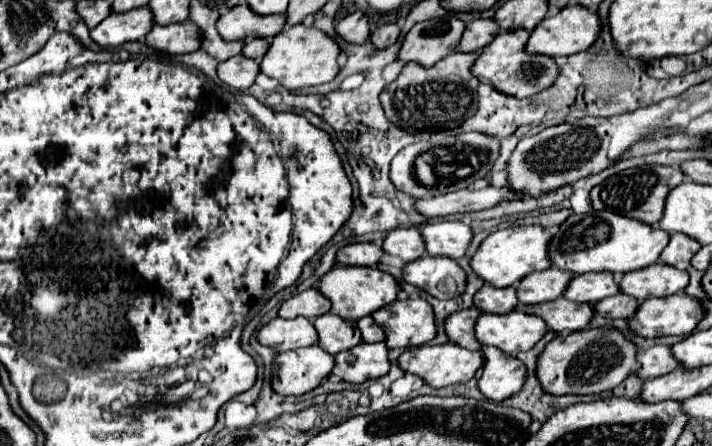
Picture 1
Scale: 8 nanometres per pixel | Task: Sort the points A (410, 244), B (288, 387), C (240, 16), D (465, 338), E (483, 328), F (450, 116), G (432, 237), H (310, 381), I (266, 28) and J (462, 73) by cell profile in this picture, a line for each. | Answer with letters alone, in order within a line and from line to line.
A
B H
C I
D
E
F J
G

